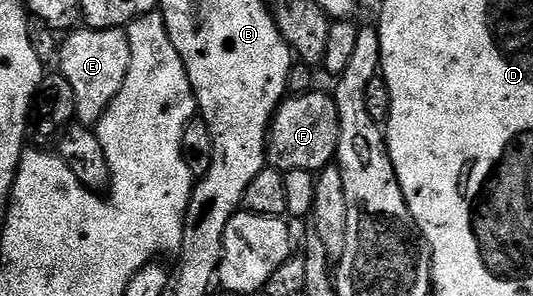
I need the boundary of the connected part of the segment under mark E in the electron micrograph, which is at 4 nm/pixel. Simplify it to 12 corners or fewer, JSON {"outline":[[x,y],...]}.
{"outline":[[76,28],[57,70],[75,116],[98,127],[125,84],[127,31]]}

